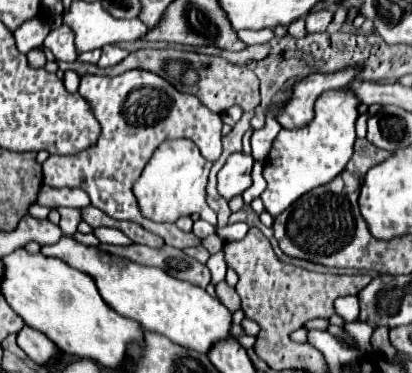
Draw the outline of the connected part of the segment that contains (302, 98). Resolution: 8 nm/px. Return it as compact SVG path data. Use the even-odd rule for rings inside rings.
M342 71L342 75L310 75L302 79L298 85L294 85L292 99L278 121L282 121L284 129L300 129L308 125L314 119L316 99L324 91L334 89L338 85L346 85L350 81L352 79L350 75L346 75L346 71Z

